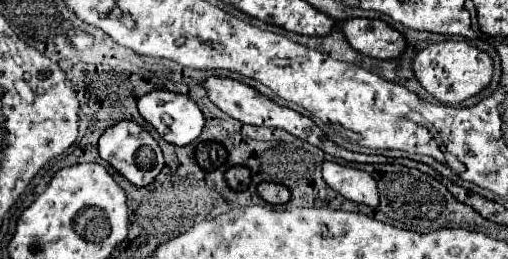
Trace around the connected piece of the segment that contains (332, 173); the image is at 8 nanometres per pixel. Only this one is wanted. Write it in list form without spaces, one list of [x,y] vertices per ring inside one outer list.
[[[325,161],[323,163],[323,179],[333,191],[337,191],[339,195],[343,195],[349,201],[363,203],[373,209],[379,205],[377,183],[367,171]]]

